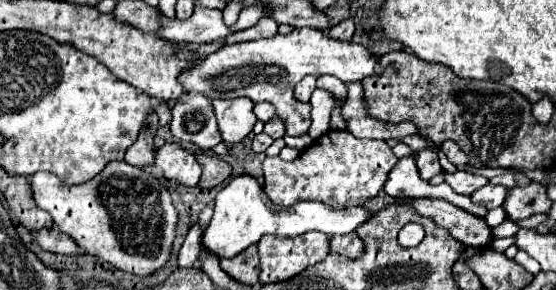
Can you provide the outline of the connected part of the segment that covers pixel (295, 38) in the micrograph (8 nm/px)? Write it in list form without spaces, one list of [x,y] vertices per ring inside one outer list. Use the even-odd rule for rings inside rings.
[[[311,27],[293,29],[289,35],[275,35],[269,39],[245,41],[235,45],[223,45],[215,53],[197,59],[195,43],[179,43],[177,57],[189,63],[195,61],[195,69],[185,69],[179,73],[181,87],[191,93],[201,93],[209,101],[213,99],[237,99],[249,97],[251,101],[269,101],[277,109],[277,117],[285,123],[287,135],[305,135],[311,127],[311,103],[297,101],[294,87],[305,75],[333,75],[344,83],[361,81],[367,75],[377,75],[381,65],[377,57],[371,55],[363,45],[345,43],[331,39],[327,33]]]

